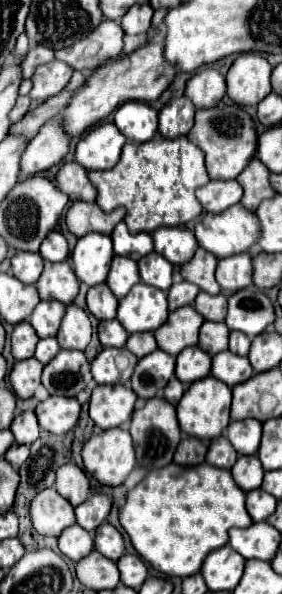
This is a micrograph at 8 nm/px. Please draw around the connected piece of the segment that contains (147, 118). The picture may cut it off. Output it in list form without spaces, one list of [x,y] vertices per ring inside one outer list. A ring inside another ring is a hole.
[[[126,102],[116,110],[118,130],[132,142],[148,142],[158,130],[158,112],[146,102]]]

